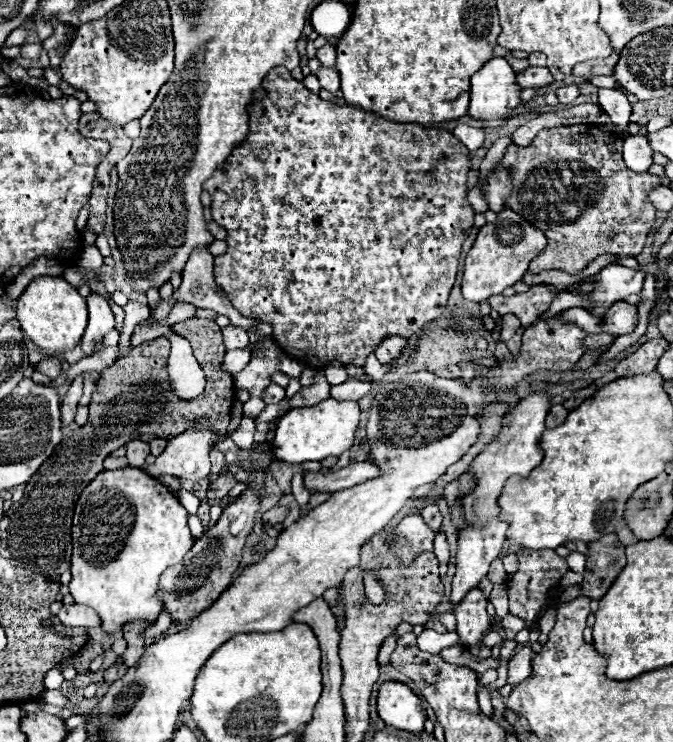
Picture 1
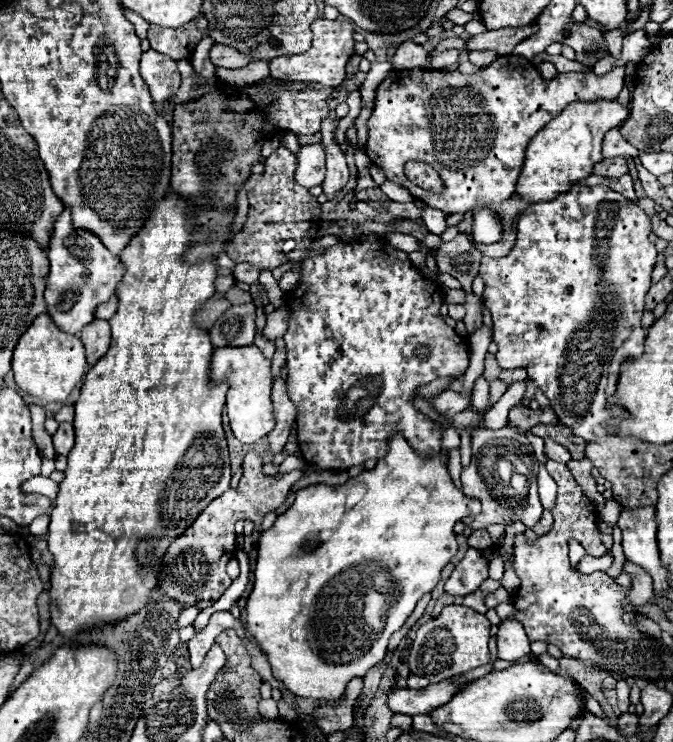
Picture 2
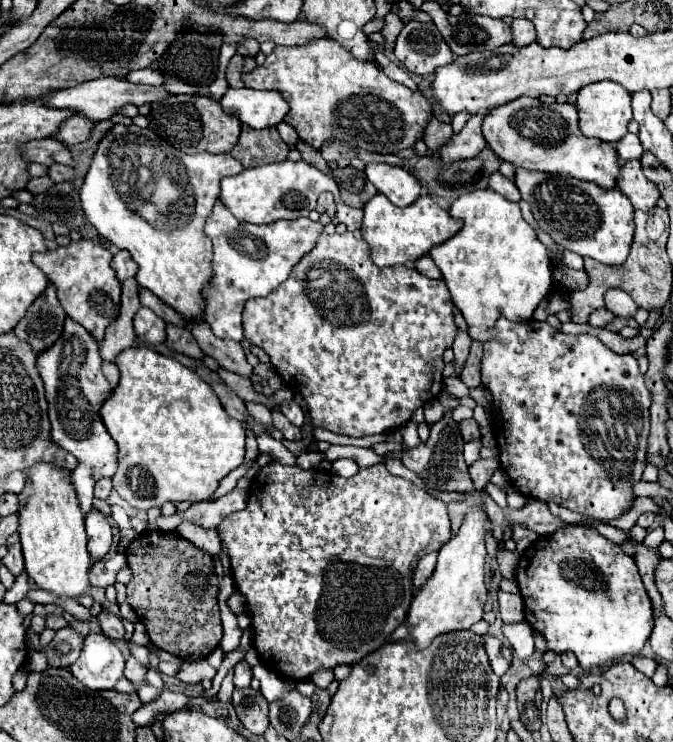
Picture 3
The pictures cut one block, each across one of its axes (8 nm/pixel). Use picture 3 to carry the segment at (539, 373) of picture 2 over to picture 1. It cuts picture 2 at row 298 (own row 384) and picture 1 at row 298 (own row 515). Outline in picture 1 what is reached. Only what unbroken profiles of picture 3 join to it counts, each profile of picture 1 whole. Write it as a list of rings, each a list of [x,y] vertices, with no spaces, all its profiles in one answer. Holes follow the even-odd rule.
[[[608,264],[598,274],[592,276],[594,290],[588,296],[584,296],[576,290],[580,284],[584,284],[584,280],[568,286],[568,292],[590,300],[592,306],[588,308],[588,312],[592,316],[600,318],[606,314],[606,310],[614,302],[624,300],[630,294],[640,294],[642,286],[644,286],[644,278],[646,278],[646,274],[642,270],[632,270],[632,268],[626,268],[620,264]]]

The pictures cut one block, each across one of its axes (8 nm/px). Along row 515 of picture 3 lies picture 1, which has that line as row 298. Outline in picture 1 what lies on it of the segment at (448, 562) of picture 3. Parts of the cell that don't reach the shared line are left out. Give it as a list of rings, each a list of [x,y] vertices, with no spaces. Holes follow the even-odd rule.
[[[504,208],[498,214],[498,220],[480,228],[474,246],[466,256],[462,294],[472,302],[482,302],[492,294],[502,294],[504,288],[522,280],[528,270],[528,264],[546,248],[548,240],[544,232],[536,230],[524,216],[514,210]]]

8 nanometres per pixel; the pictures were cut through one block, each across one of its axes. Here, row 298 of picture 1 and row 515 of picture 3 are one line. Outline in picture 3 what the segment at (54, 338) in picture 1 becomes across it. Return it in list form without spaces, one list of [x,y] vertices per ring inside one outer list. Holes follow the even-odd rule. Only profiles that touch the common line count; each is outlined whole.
[[[40,462],[24,470],[24,474],[26,486],[18,494],[18,534],[26,560],[26,572],[38,588],[76,600],[88,588],[90,554],[86,550],[84,514],[70,480],[70,470]]]

